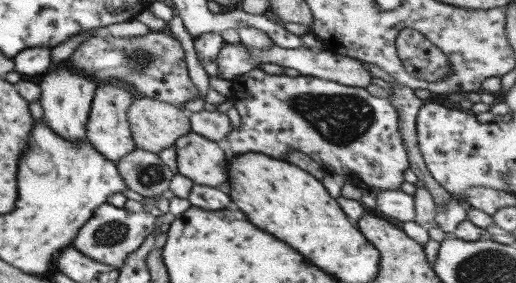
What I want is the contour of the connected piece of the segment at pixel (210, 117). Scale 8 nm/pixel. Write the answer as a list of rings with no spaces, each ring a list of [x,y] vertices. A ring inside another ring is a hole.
[[[205,111],[189,113],[188,120],[190,131],[211,140],[212,142],[222,141],[231,131],[231,125],[226,113],[219,111]]]

